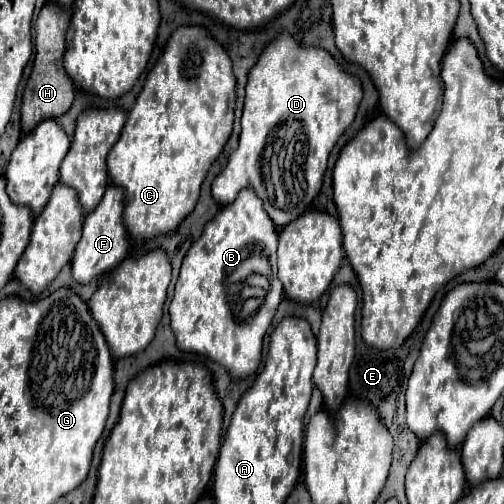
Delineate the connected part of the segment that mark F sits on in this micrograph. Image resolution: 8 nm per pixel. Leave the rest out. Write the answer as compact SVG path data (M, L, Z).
M109 184L99 206L87 214L85 224L83 224L83 236L75 248L71 268L73 268L73 278L77 282L87 284L93 278L99 278L101 274L113 270L125 258L127 248L129 248L129 238L123 226L123 210L125 210L125 204L121 196L121 188L117 188L115 184Z

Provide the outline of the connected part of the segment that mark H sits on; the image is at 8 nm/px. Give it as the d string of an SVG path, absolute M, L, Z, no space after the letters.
M47 2L37 18L35 24L35 62L31 78L23 92L23 106L21 106L21 128L23 132L31 132L41 120L57 118L65 114L73 100L75 100L75 84L69 80L69 74L63 66L63 52L65 52L65 32L69 28L69 14L61 4Z

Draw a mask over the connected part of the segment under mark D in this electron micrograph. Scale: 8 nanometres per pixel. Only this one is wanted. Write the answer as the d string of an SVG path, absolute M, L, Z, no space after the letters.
M281 32L263 50L257 64L249 72L239 146L231 154L223 172L213 180L211 192L215 202L227 206L235 200L239 190L251 188L263 200L265 212L275 222L275 226L287 226L291 220L309 210L313 198L321 188L329 152L339 136L347 130L347 126L351 126L361 98L363 90L359 78L349 76L327 50L297 44L289 32Z

